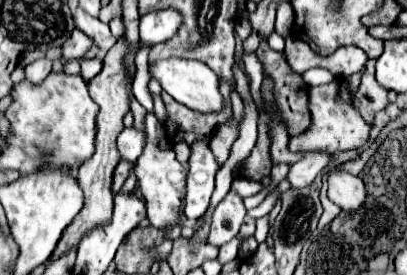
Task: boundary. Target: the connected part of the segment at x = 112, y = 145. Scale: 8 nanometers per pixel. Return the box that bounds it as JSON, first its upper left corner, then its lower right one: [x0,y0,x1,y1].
[49,35,133,259]

